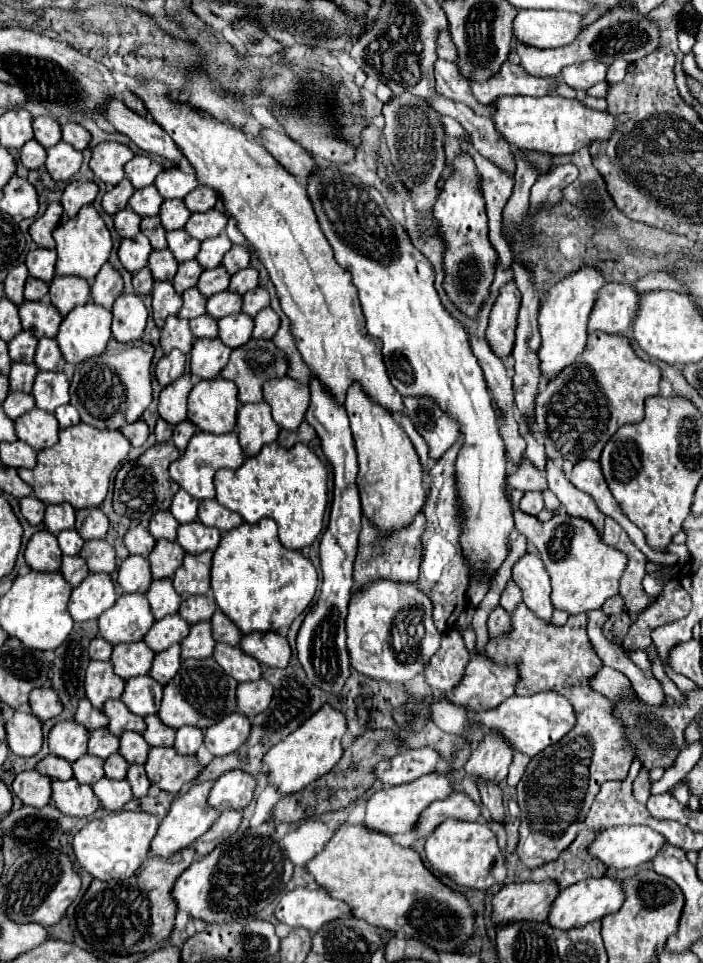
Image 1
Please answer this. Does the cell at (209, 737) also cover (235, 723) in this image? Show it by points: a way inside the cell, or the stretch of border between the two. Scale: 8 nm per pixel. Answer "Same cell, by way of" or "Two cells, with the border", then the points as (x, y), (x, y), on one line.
Same cell, by way of (222, 728)

